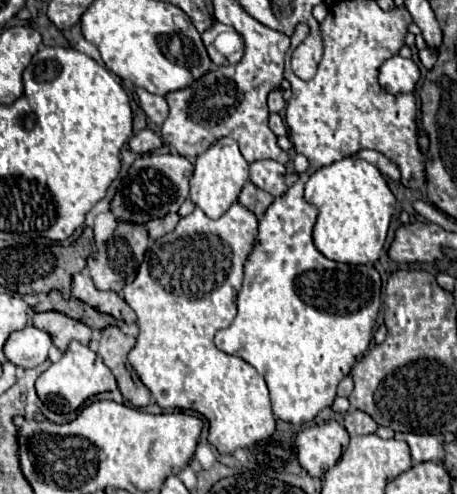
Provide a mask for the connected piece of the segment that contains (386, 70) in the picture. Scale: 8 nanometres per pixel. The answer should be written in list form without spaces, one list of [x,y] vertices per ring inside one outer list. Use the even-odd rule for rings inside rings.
[[[393,56],[379,68],[379,84],[389,94],[405,94],[413,92],[419,80],[419,68],[413,60]]]

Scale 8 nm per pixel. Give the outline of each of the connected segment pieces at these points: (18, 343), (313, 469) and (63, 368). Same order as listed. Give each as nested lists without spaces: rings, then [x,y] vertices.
[[[28,320],[23,330],[13,332],[5,342],[5,358],[21,368],[35,368],[47,360],[47,352],[53,346],[51,336],[33,326]]]
[[[329,420],[319,426],[309,426],[297,434],[297,458],[309,476],[321,478],[343,452],[343,444],[349,444],[347,430]]]
[[[71,342],[69,348],[65,350],[63,358],[55,364],[51,364],[39,378],[37,378],[37,394],[39,398],[53,410],[59,414],[69,414],[73,410],[77,410],[87,398],[99,394],[99,392],[107,392],[107,390],[117,390],[117,382],[113,372],[103,364],[103,360],[89,350],[89,346],[83,346],[79,342]]]

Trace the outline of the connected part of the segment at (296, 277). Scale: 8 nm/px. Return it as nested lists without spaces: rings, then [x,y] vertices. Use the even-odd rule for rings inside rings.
[[[309,172],[299,174],[299,180],[283,196],[277,196],[259,220],[255,246],[245,262],[243,288],[237,300],[239,312],[229,328],[215,334],[215,346],[221,352],[245,360],[265,378],[271,392],[273,414],[289,424],[309,422],[323,408],[333,404],[337,384],[367,352],[381,308],[381,278],[373,264],[339,264],[315,248],[312,233],[317,208],[303,198],[307,180]]]

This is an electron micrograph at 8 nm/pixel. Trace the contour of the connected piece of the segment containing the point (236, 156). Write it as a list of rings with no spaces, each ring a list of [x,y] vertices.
[[[221,138],[211,146],[205,154],[197,156],[195,160],[195,172],[191,178],[191,200],[209,216],[209,218],[221,218],[231,204],[237,202],[241,188],[249,180],[249,164],[245,162],[243,154],[239,152],[237,142],[231,138]]]

